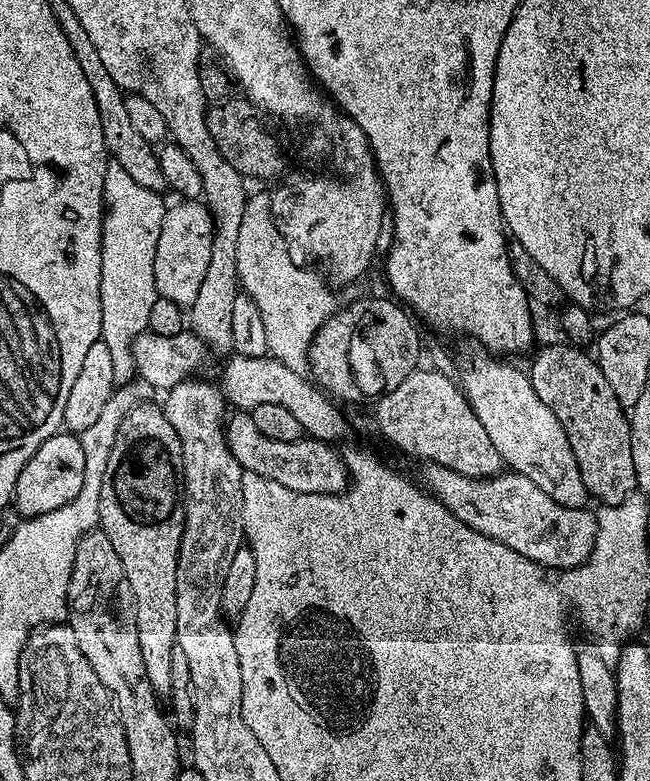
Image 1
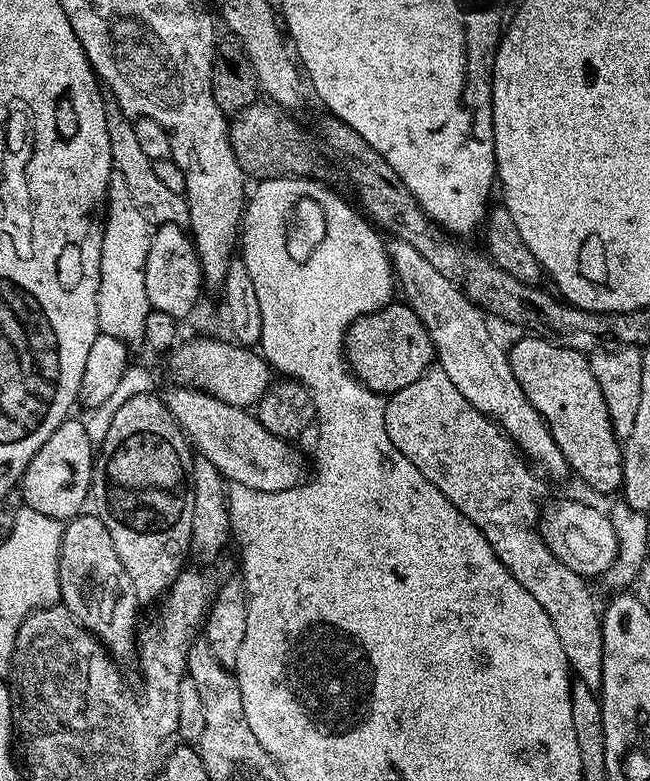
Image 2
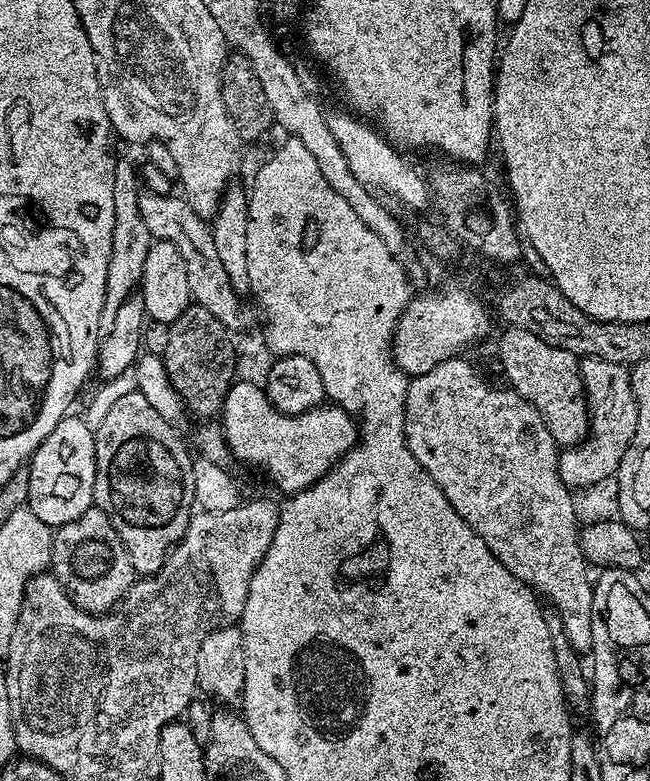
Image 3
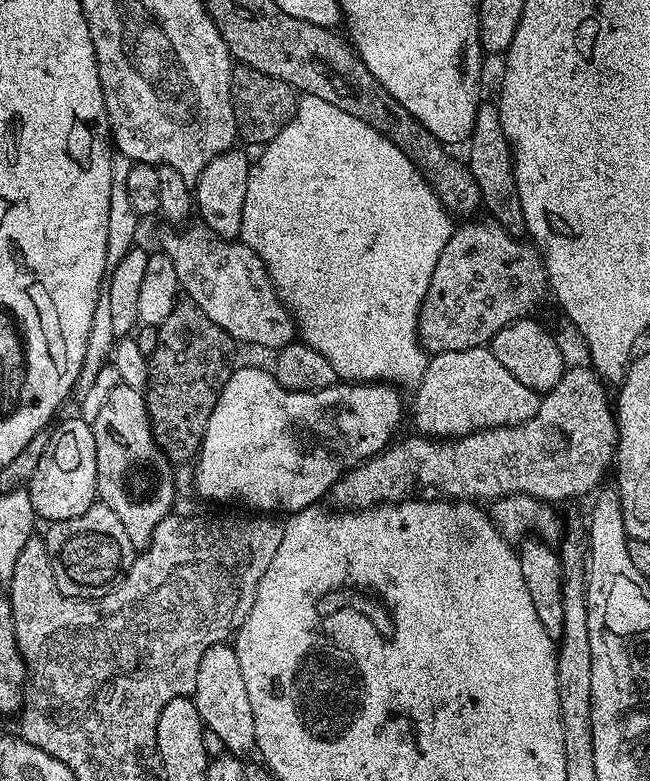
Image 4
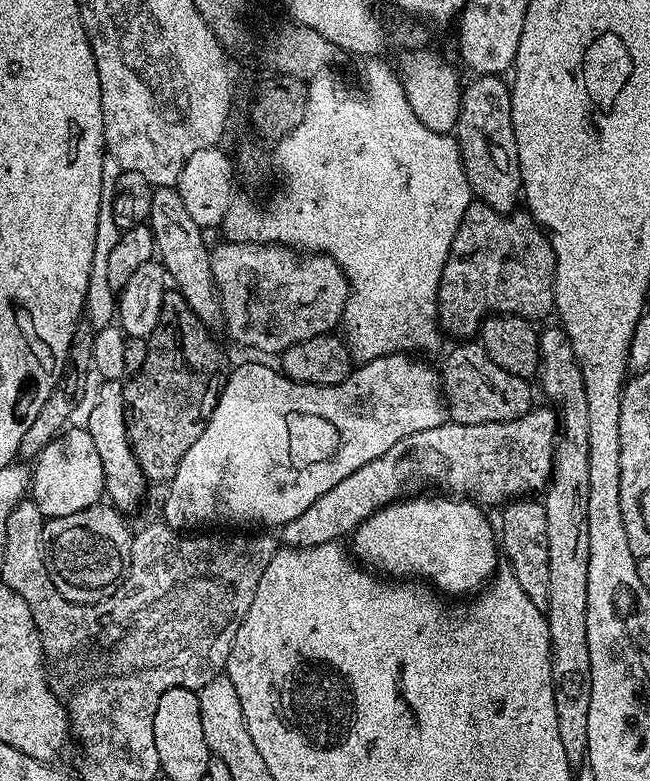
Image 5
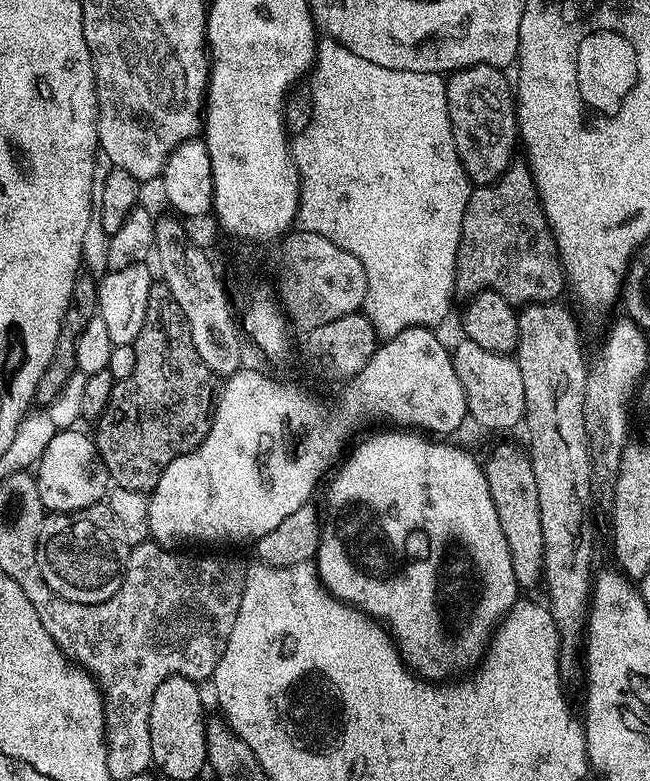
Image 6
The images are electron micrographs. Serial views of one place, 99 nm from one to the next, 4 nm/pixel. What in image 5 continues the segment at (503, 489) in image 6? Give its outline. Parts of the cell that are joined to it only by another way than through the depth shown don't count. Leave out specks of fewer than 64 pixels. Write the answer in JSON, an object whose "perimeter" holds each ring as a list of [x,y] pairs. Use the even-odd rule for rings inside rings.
{"perimeter":[[[539,499],[516,500],[503,505],[504,525],[499,525],[498,540],[502,552],[508,555],[510,571],[518,578],[518,586],[530,597],[530,602],[541,610],[548,607],[548,587],[550,586],[550,554],[546,534],[546,510]]]}

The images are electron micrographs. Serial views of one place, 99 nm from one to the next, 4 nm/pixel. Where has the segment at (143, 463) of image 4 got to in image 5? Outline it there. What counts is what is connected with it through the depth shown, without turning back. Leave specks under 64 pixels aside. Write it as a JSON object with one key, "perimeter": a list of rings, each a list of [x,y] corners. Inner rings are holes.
{"perimeter":[[[124,380],[103,381],[98,390],[98,399],[94,402],[94,410],[90,410],[90,422],[86,431],[94,438],[94,447],[98,450],[98,458],[102,458],[102,474],[104,475],[104,491],[113,508],[121,513],[129,514],[146,496],[144,471],[132,453],[128,441],[128,422],[124,406]]]}

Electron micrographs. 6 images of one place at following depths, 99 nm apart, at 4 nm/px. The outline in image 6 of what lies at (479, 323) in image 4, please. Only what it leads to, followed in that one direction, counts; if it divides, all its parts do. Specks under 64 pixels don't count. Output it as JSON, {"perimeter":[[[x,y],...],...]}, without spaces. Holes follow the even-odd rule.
{"perimeter":[[[513,159],[494,183],[469,191],[456,255],[454,288],[464,298],[485,290],[497,292],[513,306],[550,304],[566,292],[560,251],[536,195],[532,172],[523,159]]]}

